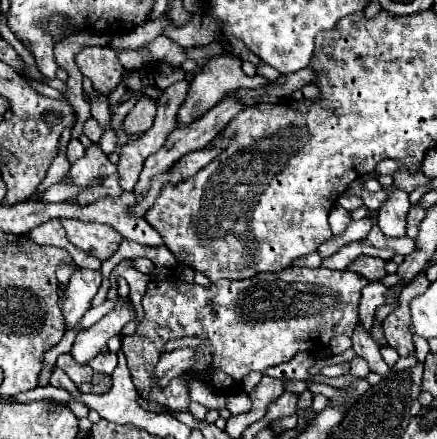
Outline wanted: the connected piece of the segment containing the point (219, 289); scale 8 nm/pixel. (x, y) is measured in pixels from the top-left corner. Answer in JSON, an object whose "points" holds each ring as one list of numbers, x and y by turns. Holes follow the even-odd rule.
{"points":[[292,266,280,272,258,272,246,280,218,280,210,286,200,286,196,282,184,282,182,278,164,278,158,282,150,282,146,294,142,298,144,306,144,320,138,324,138,330,132,336,122,340,122,350,128,360,130,376,138,394,148,400,156,402,170,412,186,412,190,400,188,394,188,380,200,378,202,368,202,382,216,388,216,390,232,390,238,388,242,378,252,370,266,370,270,366,278,366,288,362,300,350,318,350,318,346,328,346,334,334,348,334,352,336,352,328,358,324,358,304,360,304,360,290,368,284,366,278,356,276,354,272,340,272,330,268,300,268],[178,338,198,338,200,346,194,348,194,362,192,366,178,378,172,378,166,388,156,384,154,368,164,354,164,344,168,340]]}

